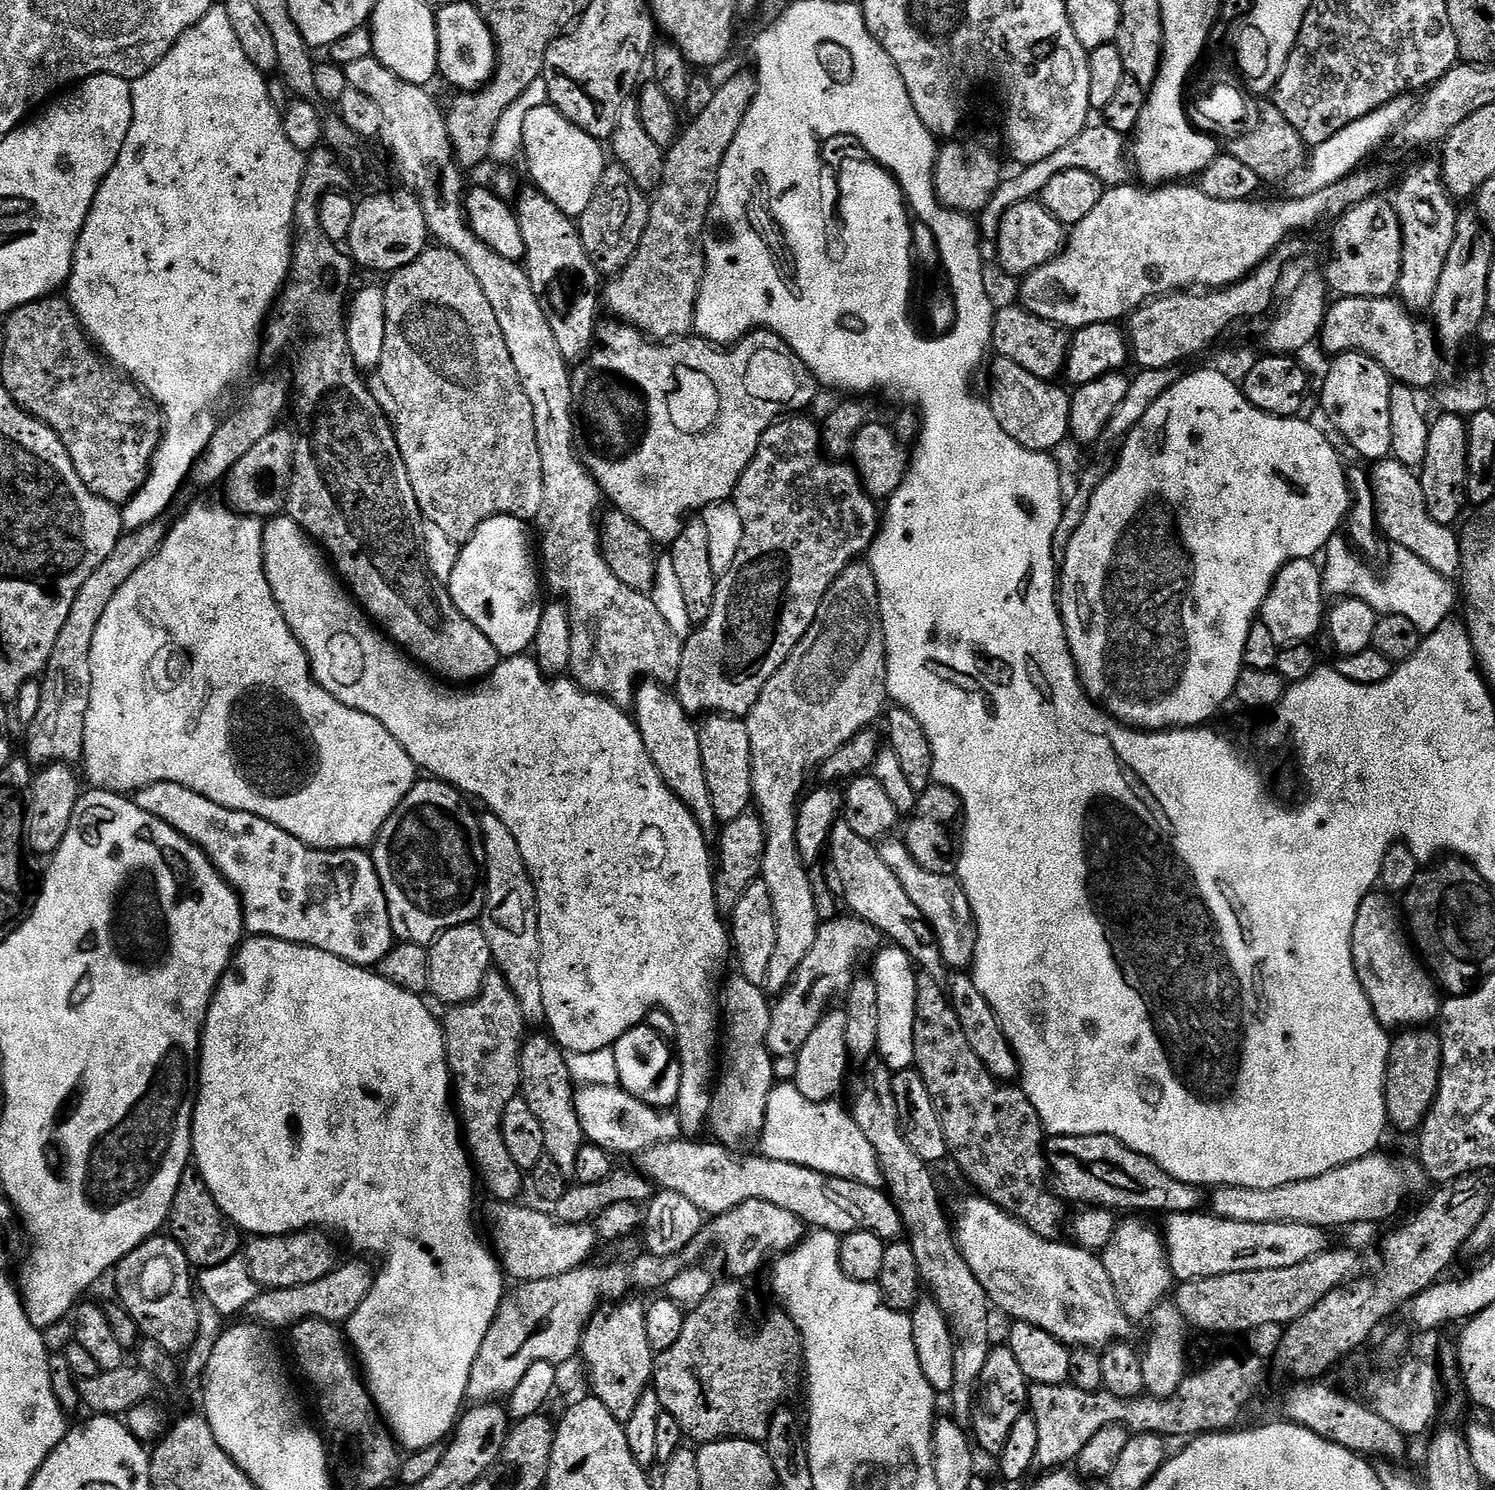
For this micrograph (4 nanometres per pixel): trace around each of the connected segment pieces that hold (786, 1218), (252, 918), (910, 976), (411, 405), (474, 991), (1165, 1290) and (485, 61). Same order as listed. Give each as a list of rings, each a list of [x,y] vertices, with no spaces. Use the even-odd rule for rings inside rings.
[[[751,1200],[742,1202],[738,1206],[715,1217],[707,1225],[706,1236],[720,1247],[724,1255],[724,1264],[728,1267],[727,1275],[737,1282],[747,1281],[747,1276],[752,1276],[764,1264],[767,1256],[779,1257],[785,1252],[792,1251],[806,1235],[806,1225],[790,1210],[782,1210],[782,1206],[774,1206],[770,1202]]]
[[[178,782],[151,784],[135,793],[134,799],[137,806],[146,810],[146,814],[154,814],[154,818],[158,818],[174,830],[178,830],[178,834],[182,834],[190,843],[196,844],[208,855],[208,861],[220,871],[224,880],[232,886],[236,895],[240,897],[240,908],[244,912],[244,926],[251,935],[278,938],[291,944],[305,944],[308,948],[317,948],[326,954],[334,954],[346,962],[361,966],[375,966],[380,963],[382,958],[386,958],[386,954],[394,943],[392,927],[390,926],[390,914],[386,906],[386,894],[382,890],[382,882],[378,878],[372,857],[367,851],[358,848],[343,848],[342,850],[327,852],[321,848],[311,848],[302,842],[298,842],[298,838],[294,838],[294,834],[286,834],[286,830],[274,826],[274,822],[266,822],[266,818],[258,818],[249,812],[235,812],[226,806],[218,806],[218,802],[210,802],[210,798],[202,798],[202,794],[182,786]]]
[[[888,944],[873,957],[871,975],[878,993],[877,1057],[890,1072],[900,1072],[915,1065],[914,1010],[917,1008],[917,969],[900,947]],[[884,948],[884,949],[883,949]]]
[[[429,246],[419,258],[391,273],[387,280],[388,284],[383,285],[386,298],[386,343],[382,346],[378,375],[388,391],[389,398],[392,399],[393,406],[396,407],[394,431],[398,450],[410,474],[410,486],[414,486],[414,498],[420,507],[421,517],[425,521],[428,519],[435,531],[446,534],[452,542],[467,542],[476,533],[478,526],[482,526],[482,522],[495,516],[517,516],[525,522],[535,521],[544,501],[544,475],[536,441],[534,406],[530,406],[530,398],[526,398],[526,390],[522,386],[518,370],[514,370],[510,346],[506,346],[502,326],[494,314],[494,306],[490,306],[490,298],[486,298],[486,290],[480,285],[480,279],[459,252],[453,252],[451,248],[443,246]]]
[[[476,922],[454,926],[443,932],[428,948],[428,961],[430,962],[428,987],[431,995],[436,995],[444,1006],[465,1004],[479,996],[494,964],[490,942],[486,942],[486,934]]]
[[[1124,1218],[1117,1223],[1116,1233],[1102,1250],[1106,1274],[1114,1286],[1114,1294],[1122,1310],[1133,1322],[1147,1321],[1160,1303],[1173,1291],[1174,1277],[1168,1264],[1164,1237],[1147,1224],[1144,1218]]]
[[[475,3],[448,4],[439,9],[436,12],[436,29],[441,77],[445,76],[454,87],[460,88],[456,90],[464,94],[485,88],[492,82],[492,75],[496,73],[496,38]]]

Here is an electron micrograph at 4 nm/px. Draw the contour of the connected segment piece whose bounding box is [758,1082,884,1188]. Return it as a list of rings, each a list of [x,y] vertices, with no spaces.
[[[792,1082],[777,1083],[768,1099],[764,1127],[758,1133],[759,1151],[771,1160],[794,1162],[794,1166],[806,1166],[827,1176],[860,1182],[862,1186],[880,1188],[884,1184],[884,1175],[880,1173],[878,1154],[874,1154],[874,1146],[866,1142],[866,1134],[858,1130],[858,1122],[854,1122],[851,1111],[845,1105],[843,1108],[838,1103],[835,1099],[822,1102],[810,1101],[802,1096],[801,1091]]]

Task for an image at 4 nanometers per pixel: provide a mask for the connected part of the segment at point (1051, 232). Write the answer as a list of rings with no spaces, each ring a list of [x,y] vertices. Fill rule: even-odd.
[[[1039,199],[1020,201],[1002,215],[1001,228],[994,241],[996,260],[1008,276],[1023,278],[1029,276],[1038,266],[1046,266],[1053,260],[1066,243],[1066,228],[1046,210]]]

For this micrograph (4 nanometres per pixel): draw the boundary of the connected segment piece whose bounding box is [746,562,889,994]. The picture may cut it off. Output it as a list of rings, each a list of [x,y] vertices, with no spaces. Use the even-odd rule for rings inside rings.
[[[853,562],[842,570],[842,574],[838,574],[830,590],[826,590],[826,598],[822,598],[822,606],[818,606],[818,614],[810,630],[806,630],[802,642],[798,642],[778,674],[766,682],[758,702],[746,717],[752,759],[752,799],[755,811],[764,821],[766,838],[760,875],[770,890],[770,902],[774,906],[776,919],[774,954],[770,954],[770,966],[763,983],[769,993],[779,994],[787,988],[798,966],[802,966],[802,958],[810,954],[810,946],[814,946],[814,938],[822,923],[814,906],[812,876],[796,845],[796,810],[805,791],[804,783],[811,772],[813,775],[826,762],[826,758],[834,754],[834,750],[846,746],[846,742],[850,742],[850,738],[858,733],[871,729],[872,723],[885,715],[889,703],[887,669],[878,582],[871,564]]]

